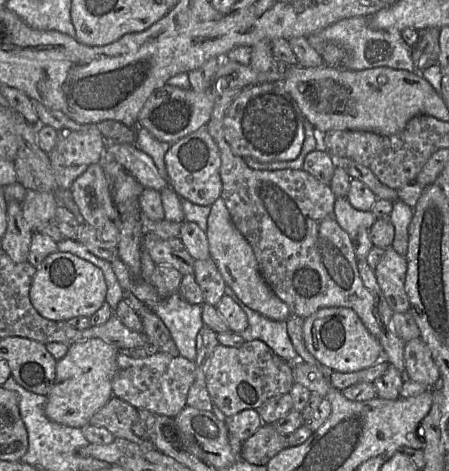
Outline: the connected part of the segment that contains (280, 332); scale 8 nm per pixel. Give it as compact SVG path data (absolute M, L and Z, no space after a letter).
M228 286L225 294L231 297L246 313L249 321L247 338L257 339L269 346L278 356L290 364L299 362L299 355L293 347L287 332L286 322L274 321L245 305Z

